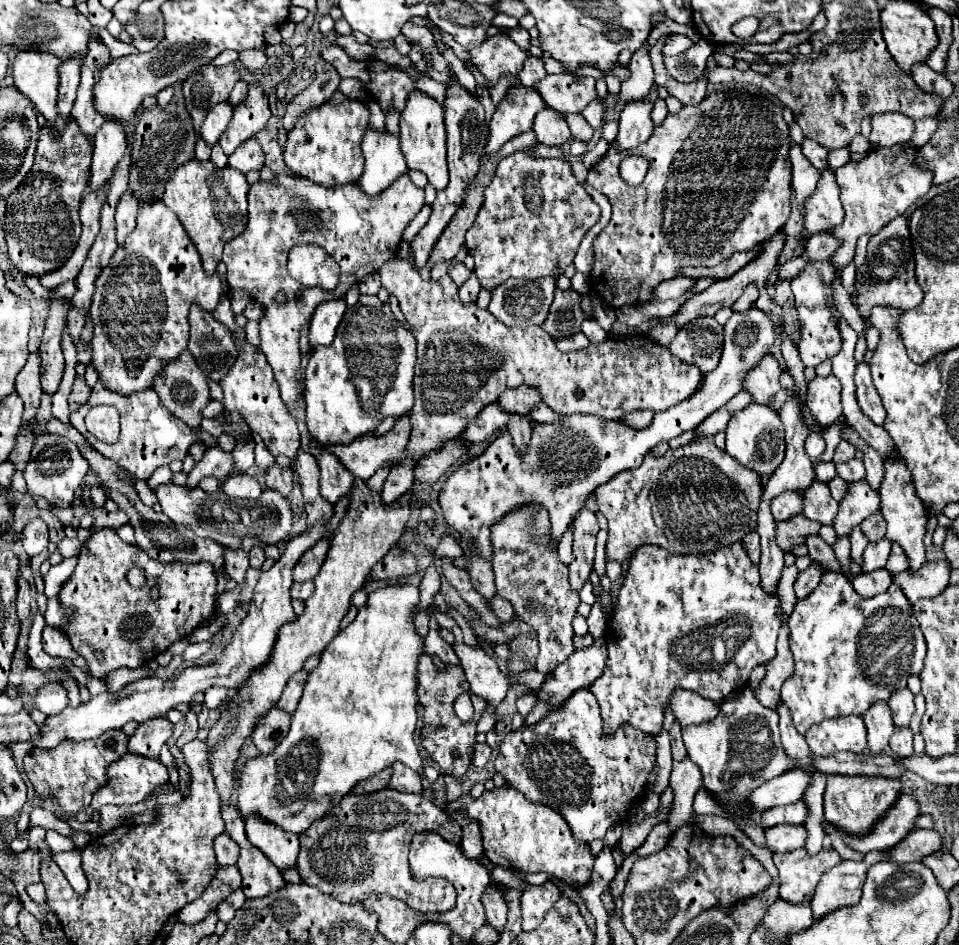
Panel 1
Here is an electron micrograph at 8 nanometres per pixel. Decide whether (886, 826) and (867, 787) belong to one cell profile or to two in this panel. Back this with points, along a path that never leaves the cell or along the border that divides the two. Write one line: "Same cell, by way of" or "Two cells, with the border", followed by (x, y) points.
Two cells, with the border (860, 835), (867, 835), (868, 832), (871, 832), (872, 826), (888, 811), (888, 808), (892, 807), (892, 804), (895, 804), (895, 801), (901, 794)

